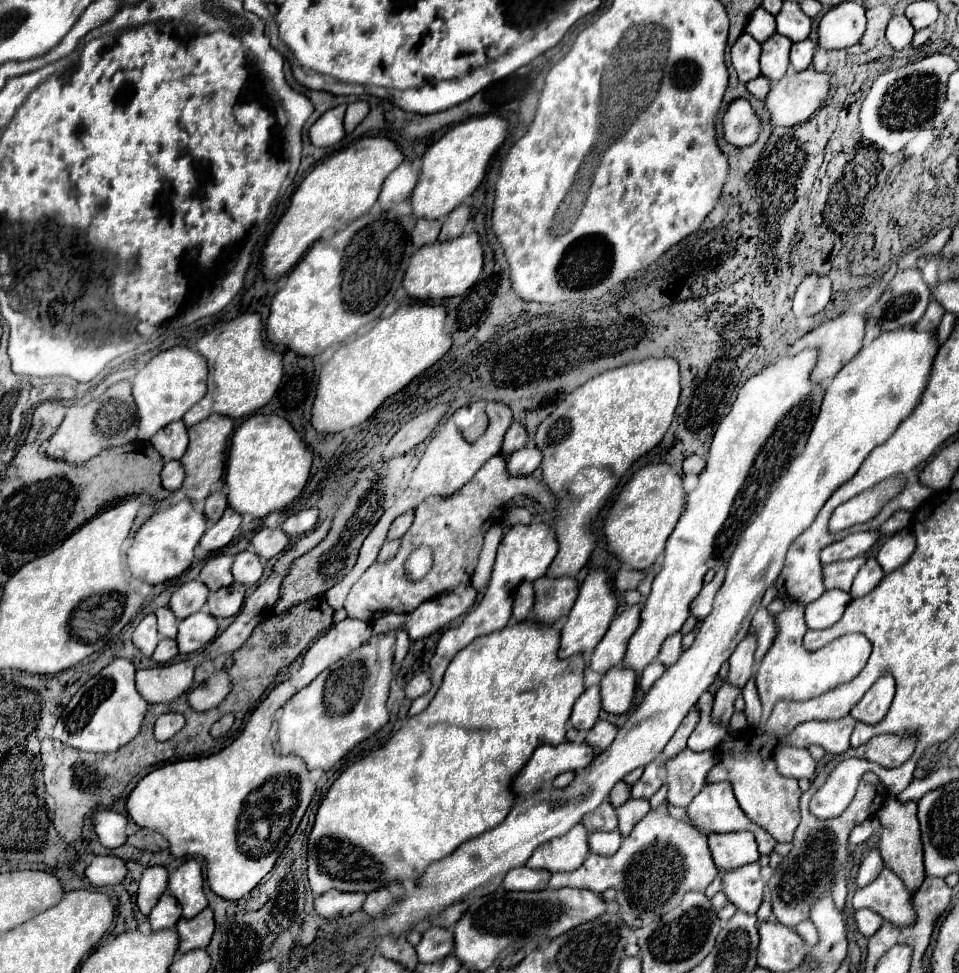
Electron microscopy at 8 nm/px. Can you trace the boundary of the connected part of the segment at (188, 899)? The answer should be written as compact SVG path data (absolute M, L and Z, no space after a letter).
M189 860L173 872L169 878L169 894L181 904L183 918L187 920L195 918L199 912L203 912L203 908L207 908L201 864L197 860Z

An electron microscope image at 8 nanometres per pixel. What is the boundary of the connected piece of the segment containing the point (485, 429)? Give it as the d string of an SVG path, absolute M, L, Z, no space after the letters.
M473 402L469 406L463 406L459 410L455 410L449 418L439 422L439 430L435 432L435 436L427 442L425 452L417 464L417 468L411 474L411 480L407 484L407 488L397 496L395 504L379 518L379 522L375 524L375 528L369 532L369 536L365 538L357 564L353 566L353 570L332 588L325 592L325 600L333 610L343 608L343 602L351 590L351 586L361 578L361 574L375 562L377 552L381 550L387 530L391 526L391 522L401 516L403 512L415 510L425 498L429 496L447 496L457 492L463 484L467 484L471 480L471 476L495 454L499 454L501 450L501 442L503 442L503 434L507 432L507 428L513 422L513 414L509 410L507 404L503 402Z

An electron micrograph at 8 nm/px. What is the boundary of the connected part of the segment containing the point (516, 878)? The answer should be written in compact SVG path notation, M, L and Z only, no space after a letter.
M519 866L507 872L503 886L507 890L527 890L527 892L535 892L535 890L543 890L549 884L551 874L547 870L533 870L527 866Z

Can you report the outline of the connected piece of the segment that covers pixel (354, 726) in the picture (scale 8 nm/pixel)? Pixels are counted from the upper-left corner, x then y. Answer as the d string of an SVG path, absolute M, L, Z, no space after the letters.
M395 632L371 636L363 646L359 646L355 652L351 652L341 662L333 664L331 668L323 670L319 678L315 678L307 688L297 692L285 706L283 714L279 718L279 746L281 754L293 754L303 758L309 770L331 770L347 752L351 752L359 742L373 736L377 730L381 730L389 722L387 712L387 696L389 696L389 684L393 680L393 646L395 646Z

